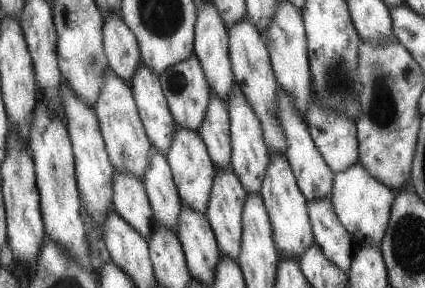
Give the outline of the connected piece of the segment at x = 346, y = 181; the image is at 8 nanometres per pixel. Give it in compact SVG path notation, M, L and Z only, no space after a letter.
M358 161L346 170L334 174L333 187L329 196L337 219L354 241L354 247L368 245L379 247L388 224L389 208L393 198L394 192L371 177Z

